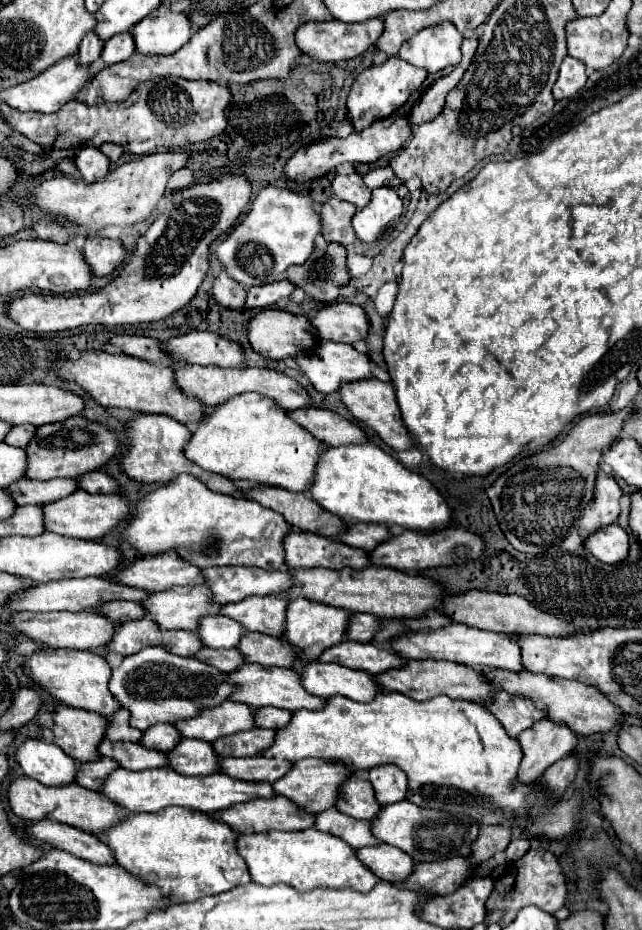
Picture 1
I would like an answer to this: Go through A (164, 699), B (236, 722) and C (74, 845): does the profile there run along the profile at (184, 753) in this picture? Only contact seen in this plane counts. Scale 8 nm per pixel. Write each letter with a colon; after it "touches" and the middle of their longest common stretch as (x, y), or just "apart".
A: apart
B: touches (199, 739)
C: apart

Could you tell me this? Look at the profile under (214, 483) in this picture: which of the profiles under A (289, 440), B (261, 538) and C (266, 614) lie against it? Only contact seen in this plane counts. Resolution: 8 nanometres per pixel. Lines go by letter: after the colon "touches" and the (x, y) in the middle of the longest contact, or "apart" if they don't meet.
A: touches (198, 464)
B: touches (200, 480)
C: apart

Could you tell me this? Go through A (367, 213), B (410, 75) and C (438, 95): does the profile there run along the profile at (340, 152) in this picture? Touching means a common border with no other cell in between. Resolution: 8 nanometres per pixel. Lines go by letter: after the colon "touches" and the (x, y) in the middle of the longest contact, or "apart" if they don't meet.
A: apart
B: touches (377, 119)
C: touches (407, 121)

